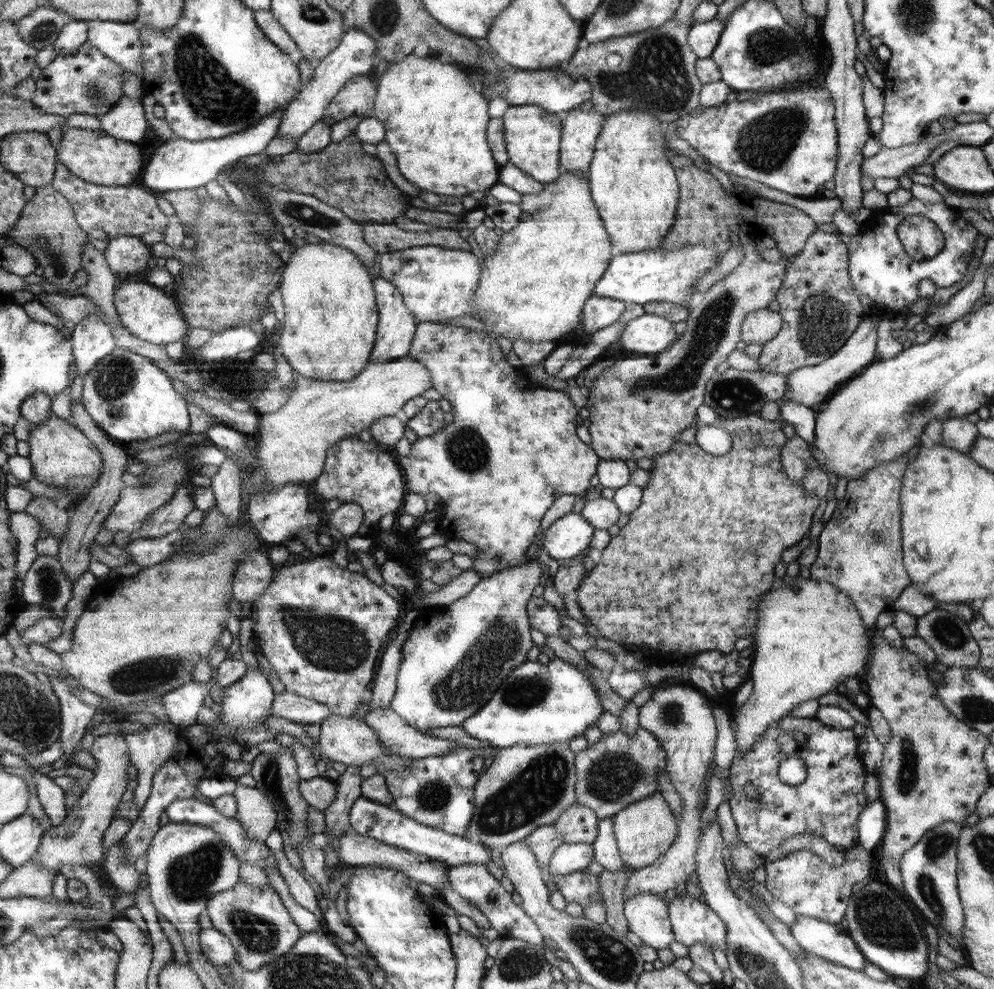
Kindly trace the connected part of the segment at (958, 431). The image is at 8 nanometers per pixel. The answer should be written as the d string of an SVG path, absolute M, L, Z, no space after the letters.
M966 417L952 418L943 422L942 444L954 448L956 452L968 455L978 435L977 427Z

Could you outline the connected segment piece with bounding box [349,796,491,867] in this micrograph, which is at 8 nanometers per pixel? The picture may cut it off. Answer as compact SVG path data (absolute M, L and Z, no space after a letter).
M360 797L352 805L349 812L349 823L352 830L364 836L403 848L411 854L424 854L429 860L444 861L450 867L464 864L487 865L490 858L490 849L480 843L472 842L463 836L444 832L442 829L432 828L412 820L407 814L400 812L393 806L378 804L367 797Z

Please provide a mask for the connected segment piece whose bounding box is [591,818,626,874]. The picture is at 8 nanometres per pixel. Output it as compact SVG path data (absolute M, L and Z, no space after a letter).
M611 818L599 819L599 834L592 843L594 860L612 873L623 872L626 868L615 836L615 827Z

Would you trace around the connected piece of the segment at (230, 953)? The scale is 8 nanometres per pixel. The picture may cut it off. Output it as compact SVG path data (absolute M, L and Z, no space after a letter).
M216 928L201 929L199 944L203 955L215 967L228 963L235 964L237 960L236 950L234 950L232 942Z

